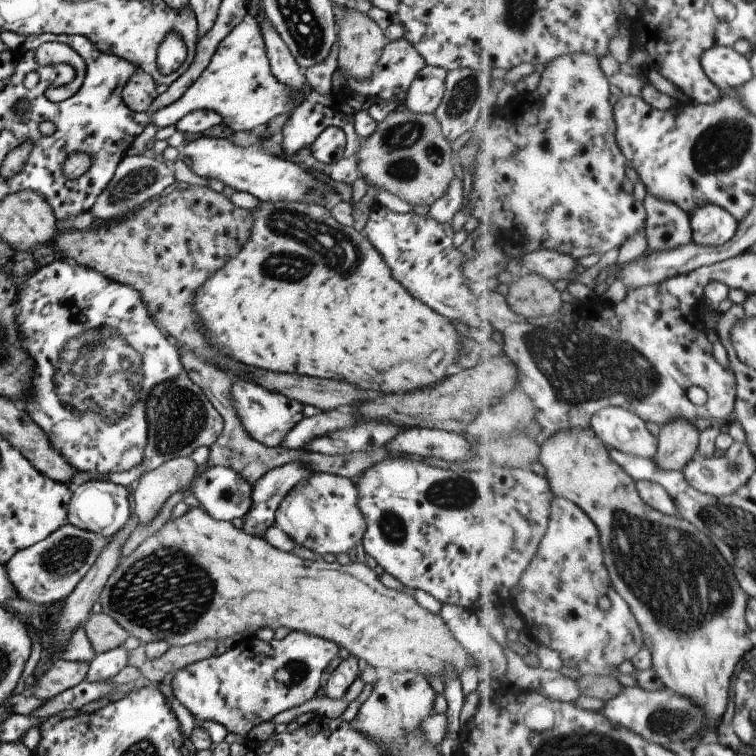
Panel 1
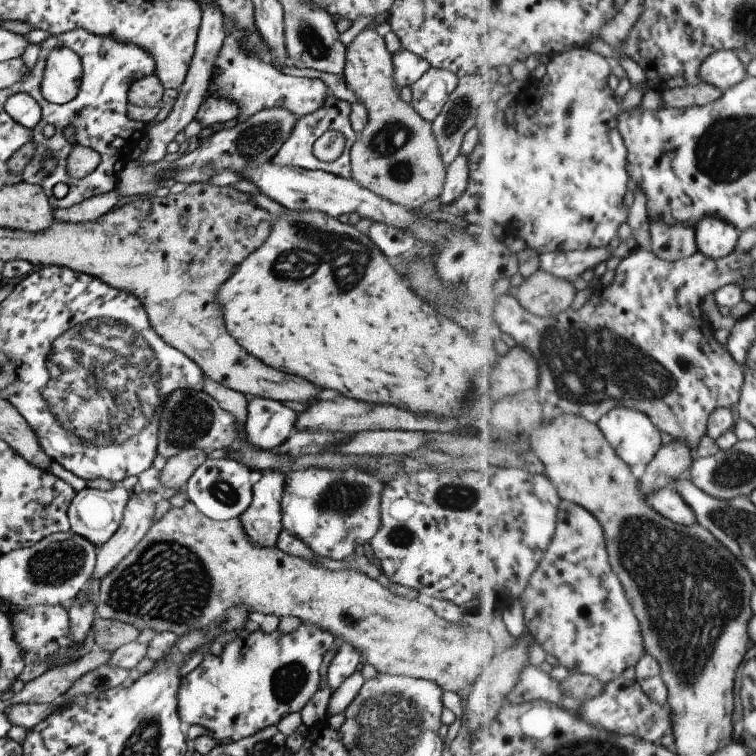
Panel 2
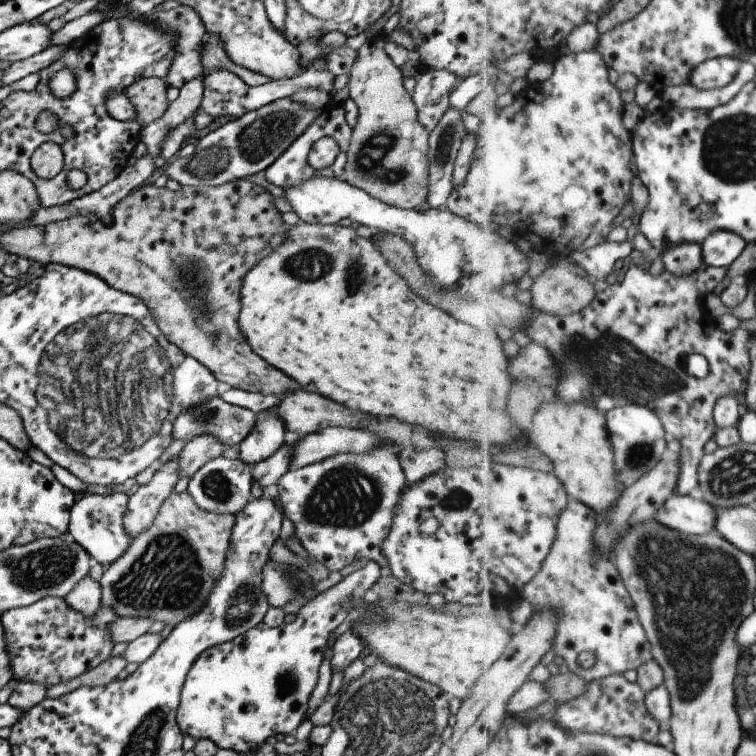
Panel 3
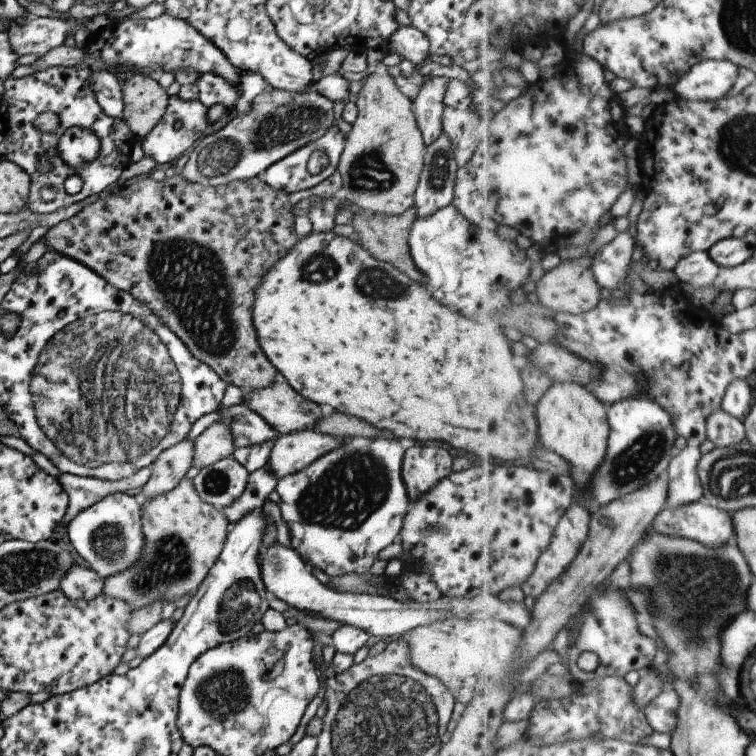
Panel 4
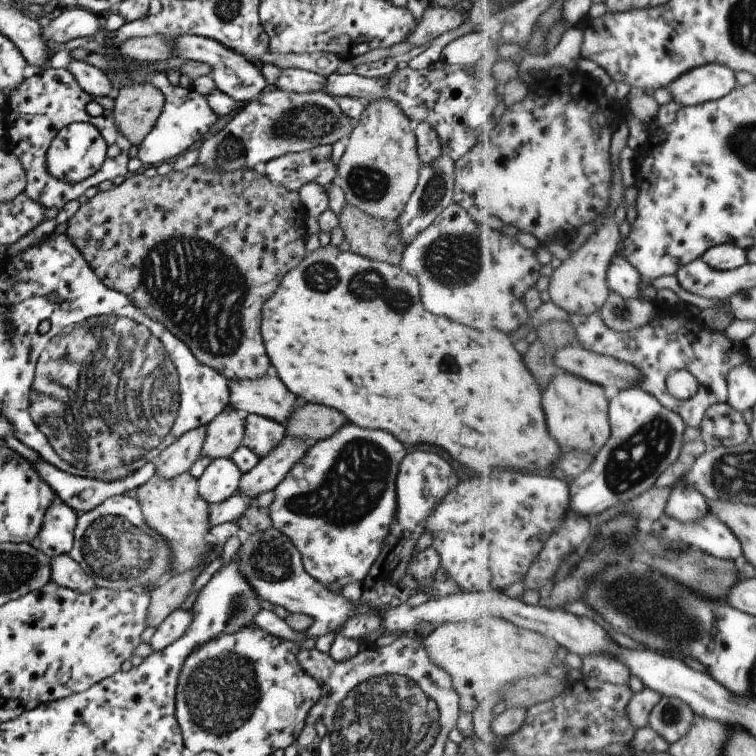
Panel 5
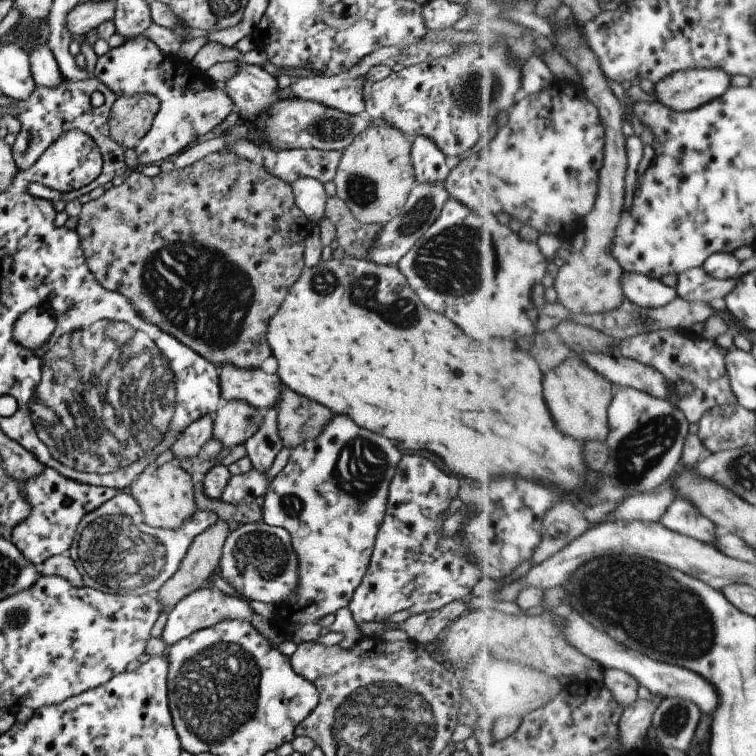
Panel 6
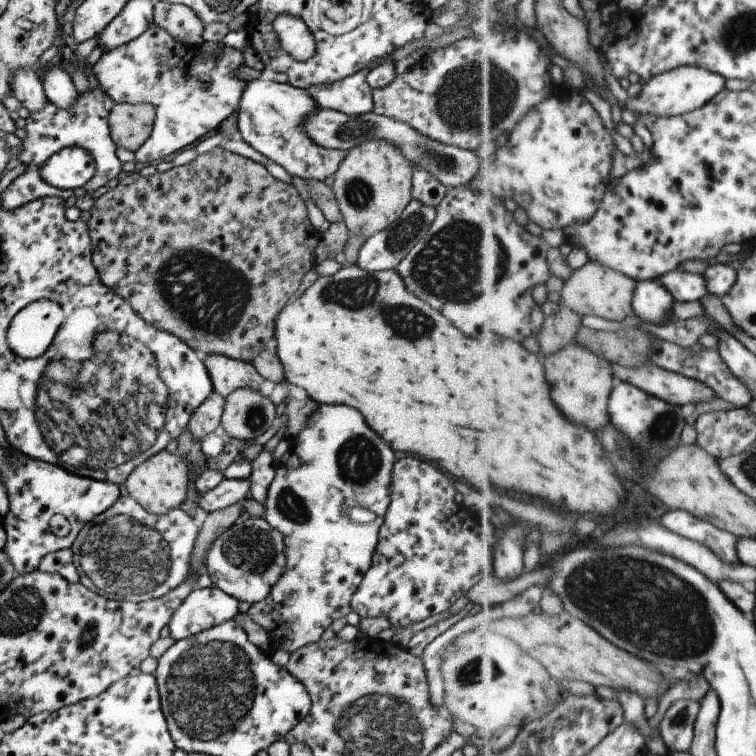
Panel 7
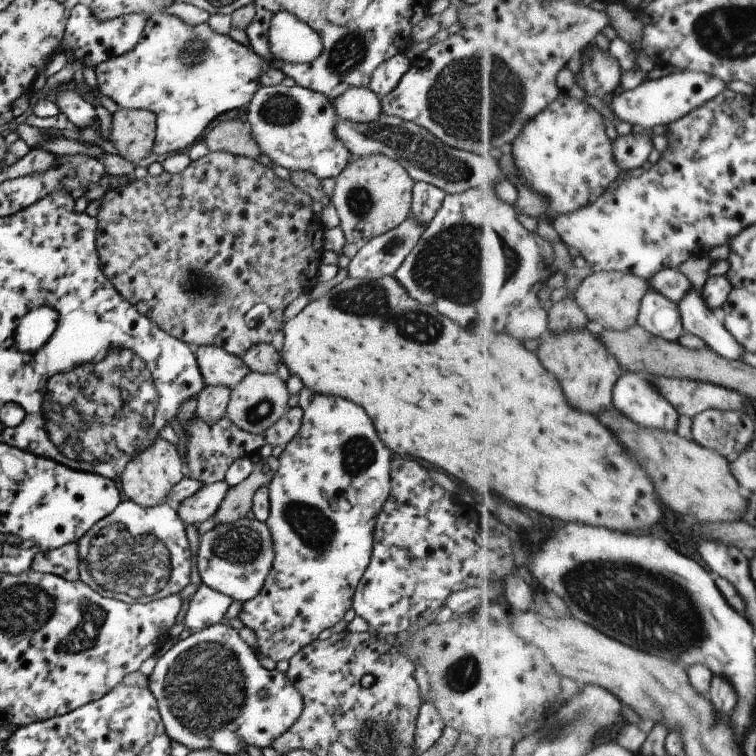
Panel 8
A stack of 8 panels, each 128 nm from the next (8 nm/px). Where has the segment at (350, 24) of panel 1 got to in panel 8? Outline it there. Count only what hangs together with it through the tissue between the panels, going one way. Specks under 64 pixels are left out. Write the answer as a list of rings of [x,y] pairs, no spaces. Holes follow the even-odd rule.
[[[381,154],[354,158],[335,178],[329,202],[334,206],[339,226],[349,243],[360,245],[395,228],[410,214],[414,180],[393,159]]]

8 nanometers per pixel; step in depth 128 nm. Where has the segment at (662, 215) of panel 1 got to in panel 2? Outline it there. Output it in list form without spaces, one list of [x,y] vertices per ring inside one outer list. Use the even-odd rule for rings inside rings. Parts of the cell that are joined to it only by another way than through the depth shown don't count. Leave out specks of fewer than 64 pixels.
[[[650,218],[649,232],[651,250],[667,262],[685,260],[699,251],[696,230],[687,224],[672,226]]]

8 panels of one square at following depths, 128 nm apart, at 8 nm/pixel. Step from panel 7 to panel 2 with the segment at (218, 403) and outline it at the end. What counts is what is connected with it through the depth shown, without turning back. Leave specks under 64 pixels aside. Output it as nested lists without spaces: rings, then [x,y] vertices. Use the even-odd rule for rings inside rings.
[[[135,489],[125,503],[122,517],[109,540],[96,550],[92,576],[105,576],[149,530],[158,497],[150,491]]]

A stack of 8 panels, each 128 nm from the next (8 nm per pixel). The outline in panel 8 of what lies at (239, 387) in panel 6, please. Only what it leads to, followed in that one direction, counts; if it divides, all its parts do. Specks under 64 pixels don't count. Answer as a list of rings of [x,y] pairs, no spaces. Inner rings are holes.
[[[199,345],[193,349],[193,354],[204,385],[223,385],[232,389],[250,371],[239,355],[229,354],[218,346]]]

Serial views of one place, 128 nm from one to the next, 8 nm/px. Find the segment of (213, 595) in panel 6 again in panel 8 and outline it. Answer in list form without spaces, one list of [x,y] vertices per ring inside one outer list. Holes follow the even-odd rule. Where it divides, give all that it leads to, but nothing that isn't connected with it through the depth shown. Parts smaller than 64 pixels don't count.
[[[201,584],[188,600],[183,622],[191,632],[215,625],[223,618],[232,601],[228,596]]]

